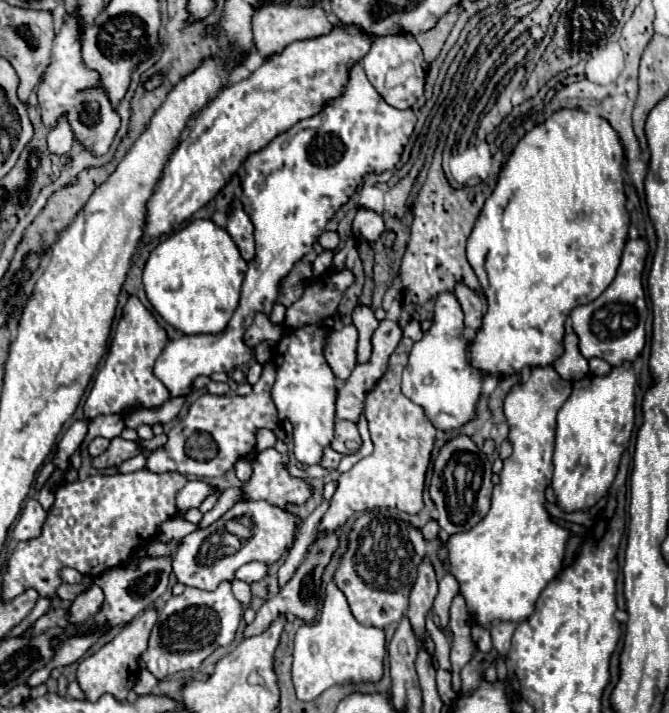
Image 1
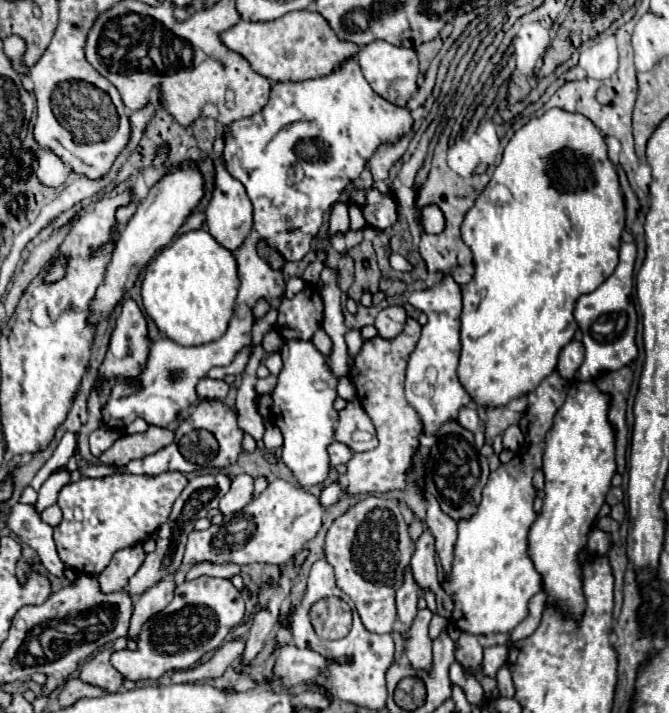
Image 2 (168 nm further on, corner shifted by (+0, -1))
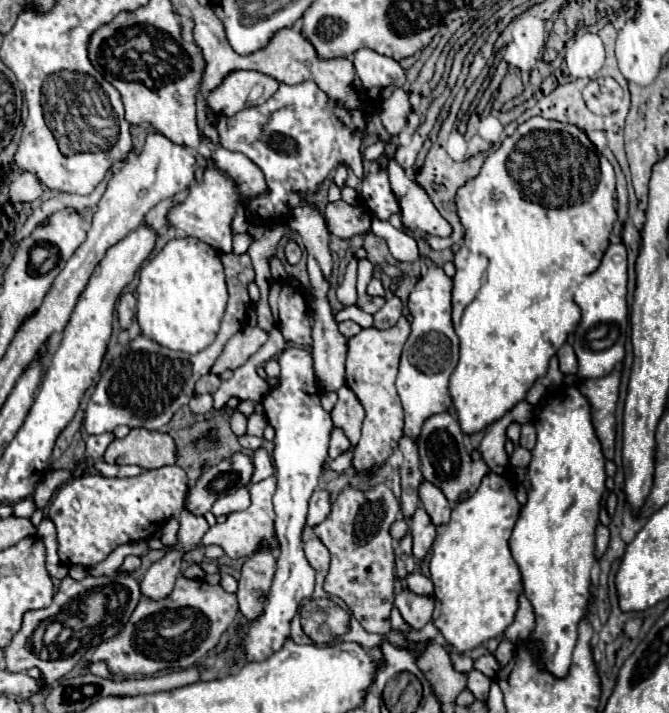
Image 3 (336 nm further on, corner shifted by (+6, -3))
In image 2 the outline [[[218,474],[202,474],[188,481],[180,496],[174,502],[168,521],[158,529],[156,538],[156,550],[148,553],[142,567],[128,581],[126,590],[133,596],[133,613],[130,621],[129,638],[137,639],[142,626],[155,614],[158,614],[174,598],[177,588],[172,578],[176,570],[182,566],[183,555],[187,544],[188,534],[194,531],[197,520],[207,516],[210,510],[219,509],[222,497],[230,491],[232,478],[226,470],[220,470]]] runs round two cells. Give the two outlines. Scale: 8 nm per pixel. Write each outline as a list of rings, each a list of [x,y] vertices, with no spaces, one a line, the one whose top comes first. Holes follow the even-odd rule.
[[[220,470],[218,474],[202,474],[188,481],[180,496],[174,502],[168,521],[164,522],[158,529],[158,537],[156,538],[156,550],[148,553],[142,567],[136,571],[136,574],[128,581],[126,590],[133,598],[142,594],[151,586],[163,581],[171,579],[176,570],[182,566],[183,555],[187,544],[188,534],[194,531],[194,525],[197,520],[207,516],[210,510],[219,509],[219,503],[222,497],[230,491],[232,478],[226,470]]]
[[[164,579],[145,590],[142,594],[136,595],[133,599],[133,613],[130,621],[129,638],[137,639],[142,626],[155,614],[158,614],[174,598],[175,589],[174,579]]]

